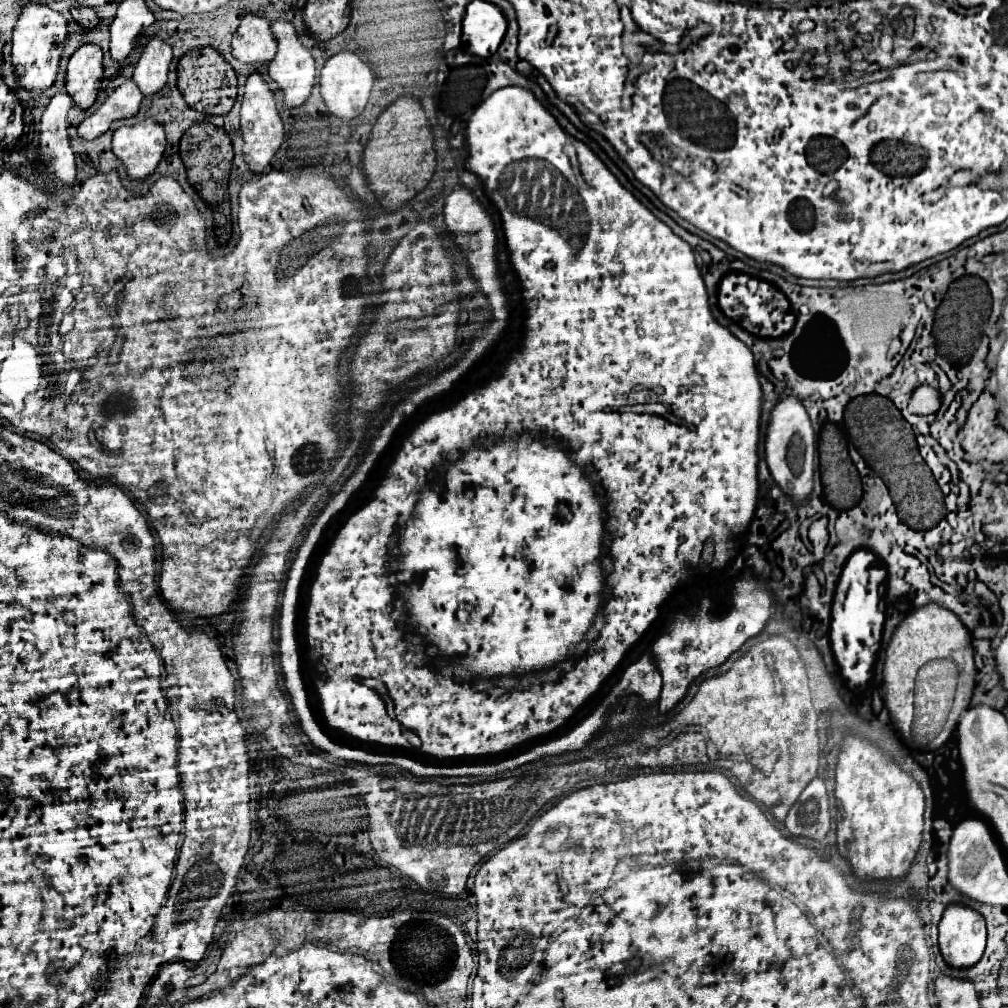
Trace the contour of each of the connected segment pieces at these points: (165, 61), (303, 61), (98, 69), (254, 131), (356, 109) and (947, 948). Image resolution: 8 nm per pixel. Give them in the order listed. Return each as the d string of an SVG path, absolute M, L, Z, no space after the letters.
M153 38L147 42L133 72L133 80L137 80L137 86L143 94L147 96L155 94L167 84L171 58L173 58L173 52L167 42L159 38Z
M281 18L279 20L273 20L271 30L273 30L273 34L275 34L277 42L279 42L279 50L275 54L275 60L271 60L271 64L269 64L269 76L285 92L285 106L287 108L301 106L309 98L311 88L315 84L315 60L313 60L311 52L301 44L301 38L295 32L293 22L281 20Z
M83 44L73 52L67 66L67 92L79 108L89 108L103 80L103 52L97 44Z
M259 72L251 74L245 84L245 94L243 94L243 104L241 104L241 132L245 140L243 152L245 152L245 160L251 172L263 172L285 138L285 126L277 110L275 92L267 88L267 82L263 80Z
M341 50L325 62L325 66L321 70L319 86L321 86L321 96L327 104L327 110L333 116L339 116L345 122L349 122L363 112L363 108L369 100L369 92L371 92L371 86L373 86L373 72L355 52Z
M951 902L939 922L939 948L947 964L967 968L979 962L985 950L985 918L965 906Z

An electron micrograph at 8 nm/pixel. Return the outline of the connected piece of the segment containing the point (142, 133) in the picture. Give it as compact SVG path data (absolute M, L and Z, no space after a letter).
M141 120L131 128L117 128L113 132L113 152L125 164L127 174L131 178L141 178L141 180L147 178L157 168L157 164L163 156L165 144L167 144L167 140L165 140L163 126L155 120Z

